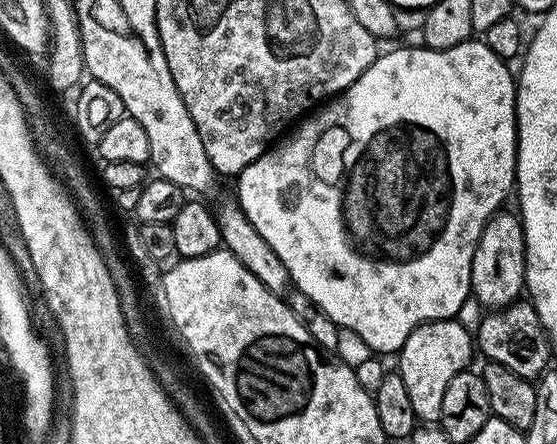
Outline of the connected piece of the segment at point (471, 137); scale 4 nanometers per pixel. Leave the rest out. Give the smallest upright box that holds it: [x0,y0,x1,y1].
[237,39,517,355]

